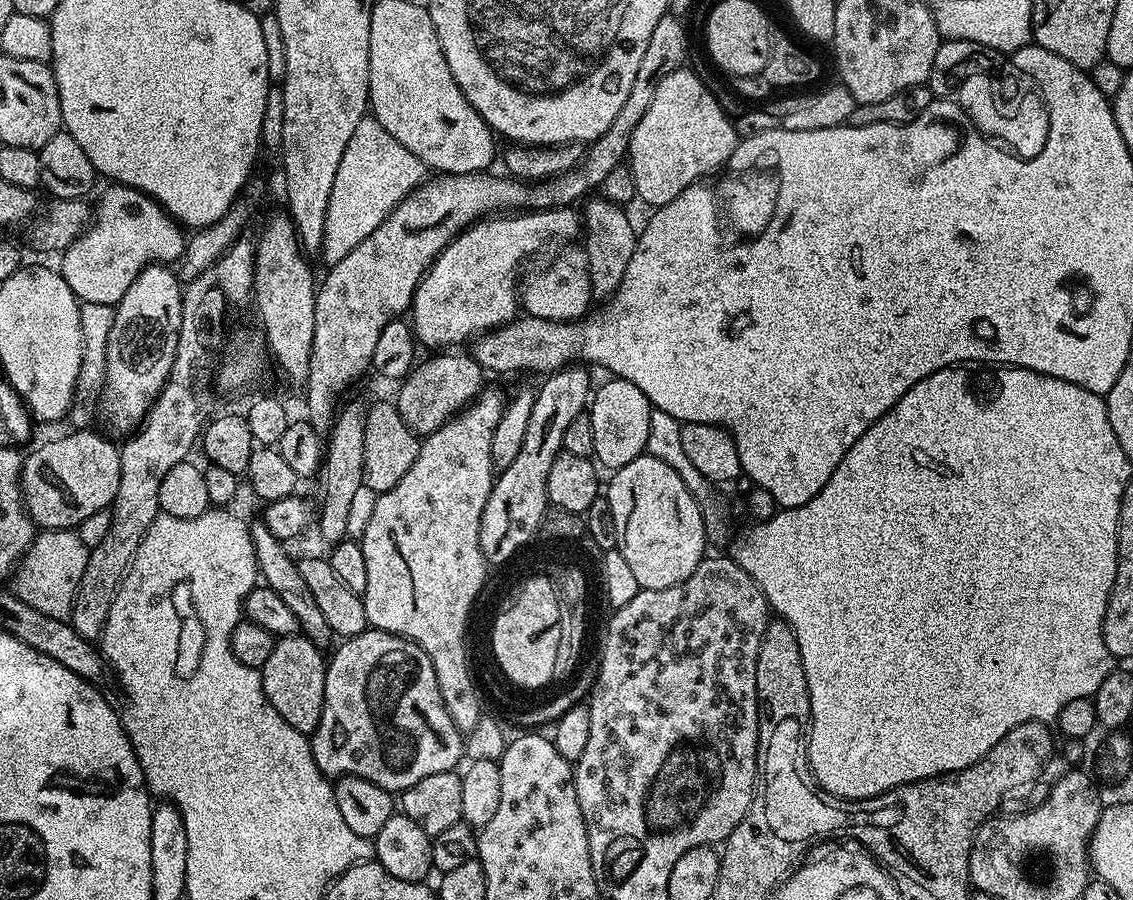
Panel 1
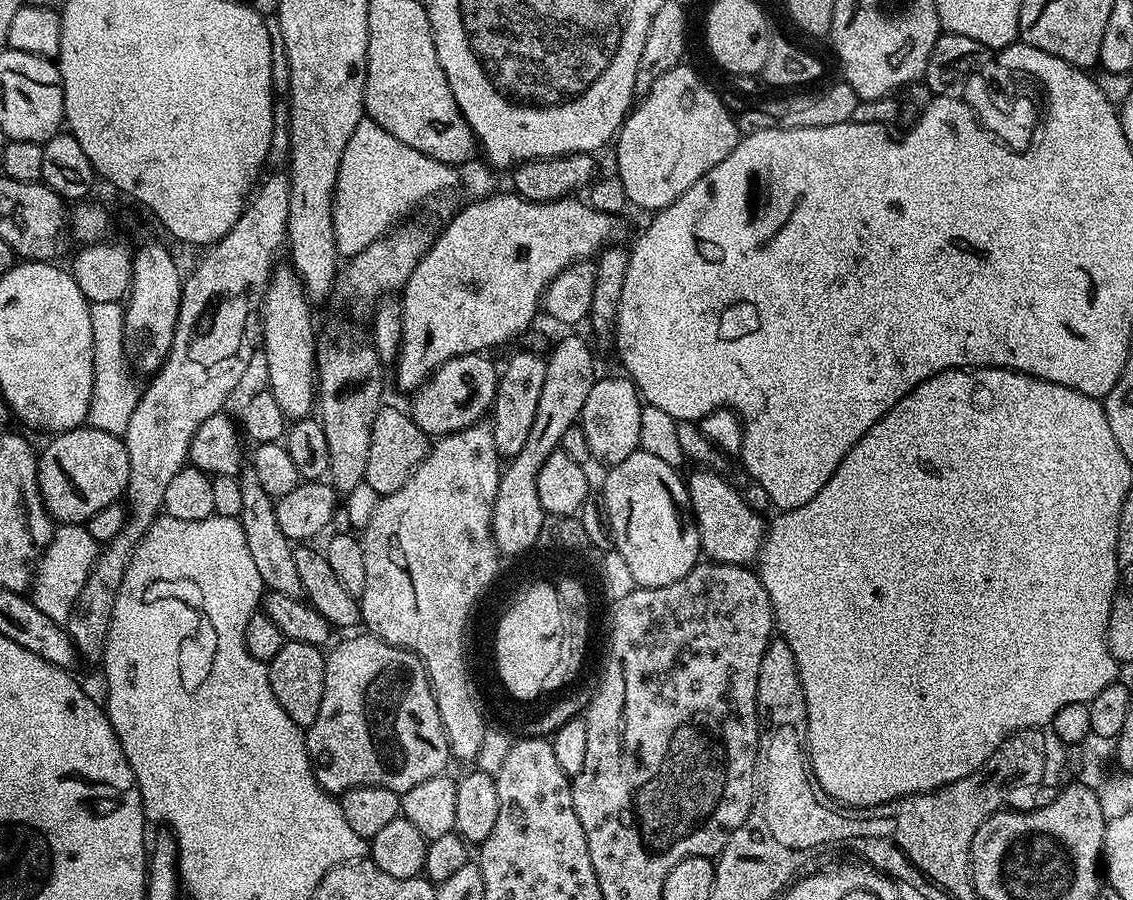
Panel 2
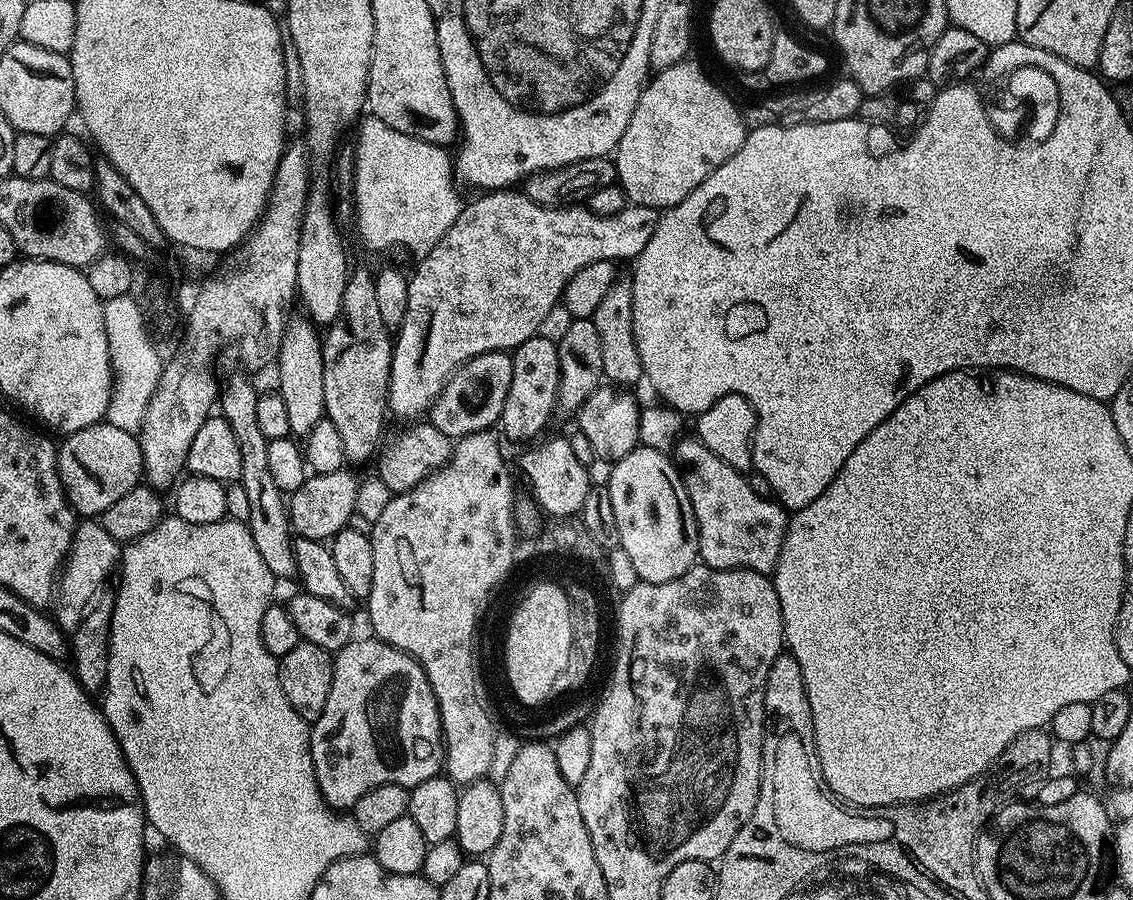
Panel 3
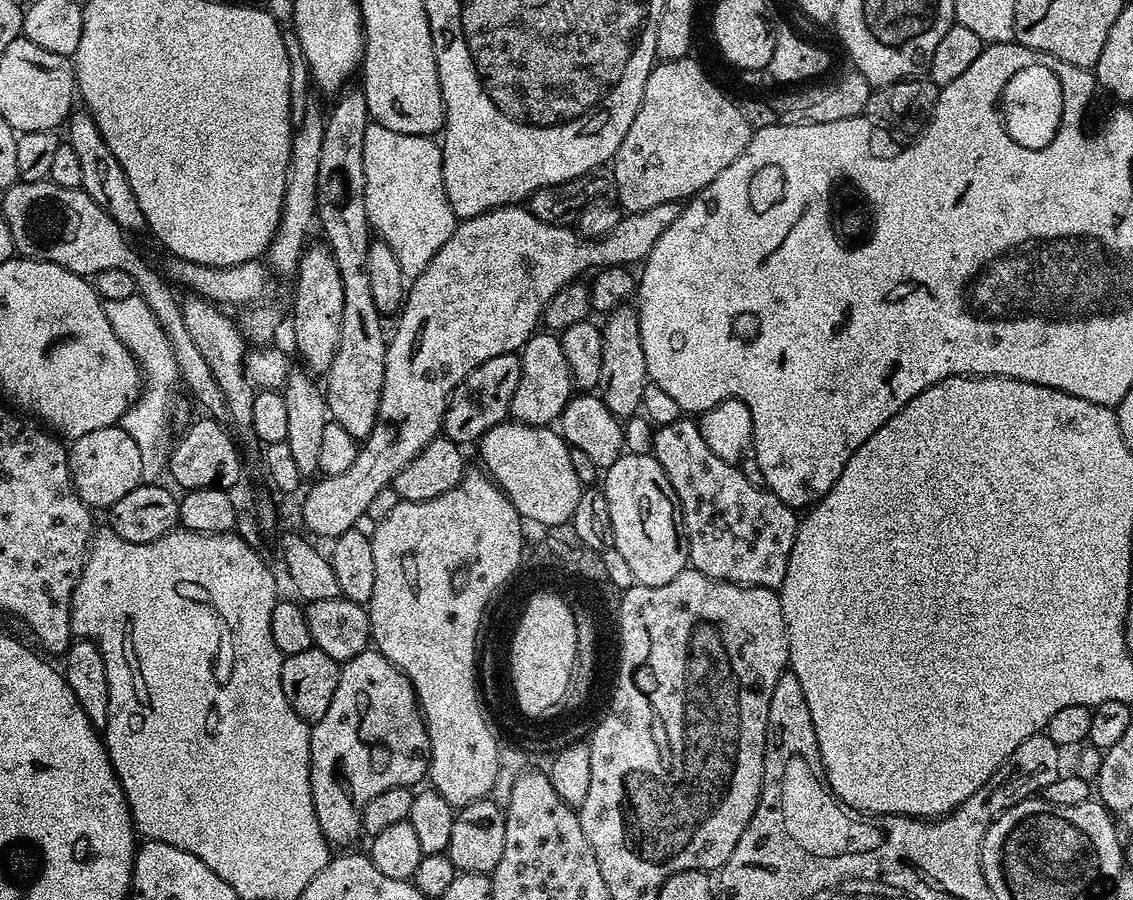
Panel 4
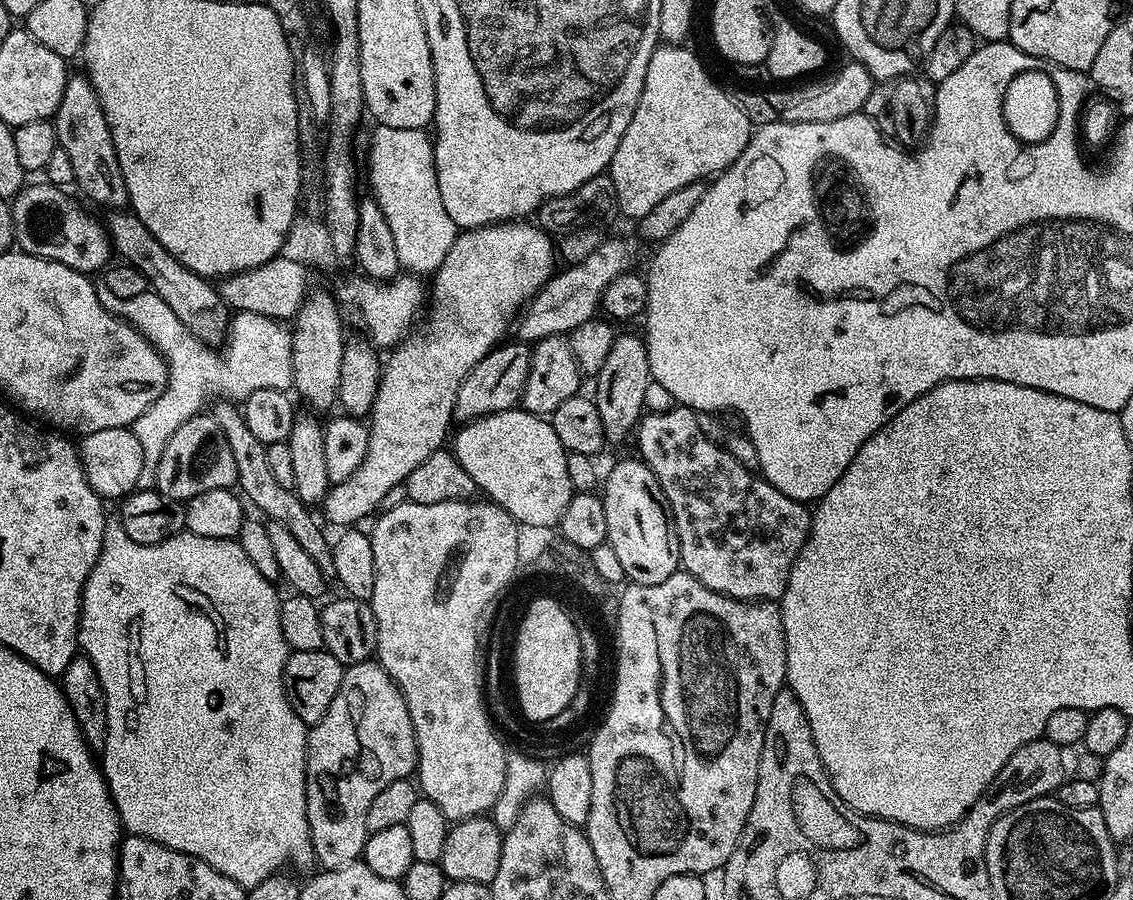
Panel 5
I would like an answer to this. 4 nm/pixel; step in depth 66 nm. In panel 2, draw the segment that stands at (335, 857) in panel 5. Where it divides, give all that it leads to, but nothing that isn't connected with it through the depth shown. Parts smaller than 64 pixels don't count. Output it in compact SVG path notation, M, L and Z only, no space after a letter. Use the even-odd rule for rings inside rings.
M371 634L364 636L352 636L349 640L344 640L340 645L327 653L324 662L324 693L322 694L322 706L318 706L318 718L306 729L306 739L308 741L308 755L312 757L312 766L316 769L316 781L325 792L333 794L345 794L352 788L362 786L382 786L395 792L403 794L410 790L410 786L418 786L418 782L426 782L426 778L439 776L445 771L444 768L450 761L448 751L448 735L444 732L444 723L438 714L436 699L432 693L432 684L428 680L428 671L424 669L424 664L407 648L396 648L393 644L388 644L385 640Z

